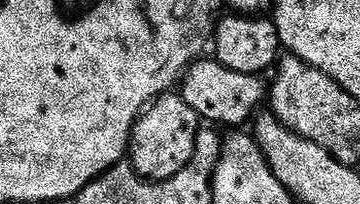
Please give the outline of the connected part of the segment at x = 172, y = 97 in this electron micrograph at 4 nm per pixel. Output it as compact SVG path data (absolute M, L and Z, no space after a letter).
M170 90L157 97L135 122L133 133L129 135L128 163L133 165L142 180L160 182L175 178L191 154L195 154L195 142L199 131L199 118L187 102L176 91Z

